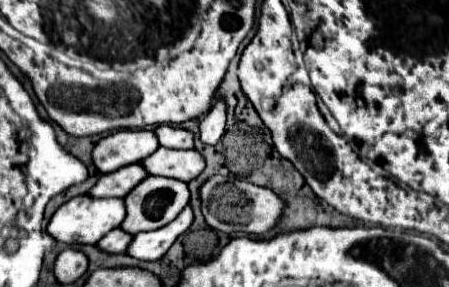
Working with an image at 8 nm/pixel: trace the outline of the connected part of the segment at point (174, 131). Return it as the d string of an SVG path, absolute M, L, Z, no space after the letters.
M159 125L155 129L155 135L157 135L159 145L167 149L191 149L193 147L193 133L177 125Z

